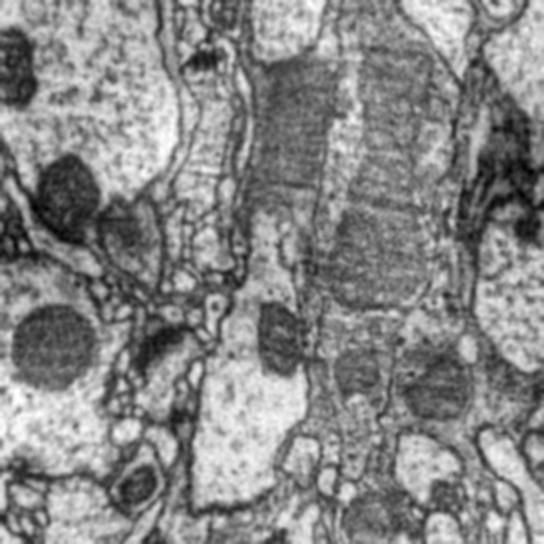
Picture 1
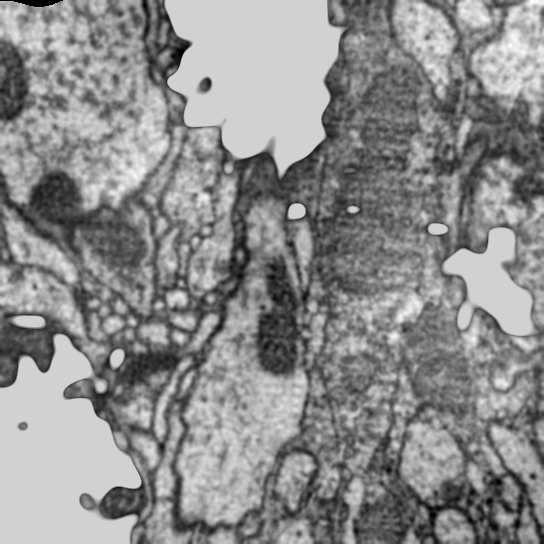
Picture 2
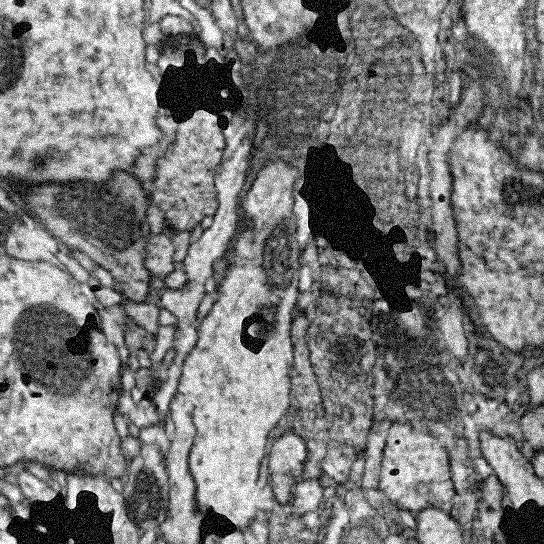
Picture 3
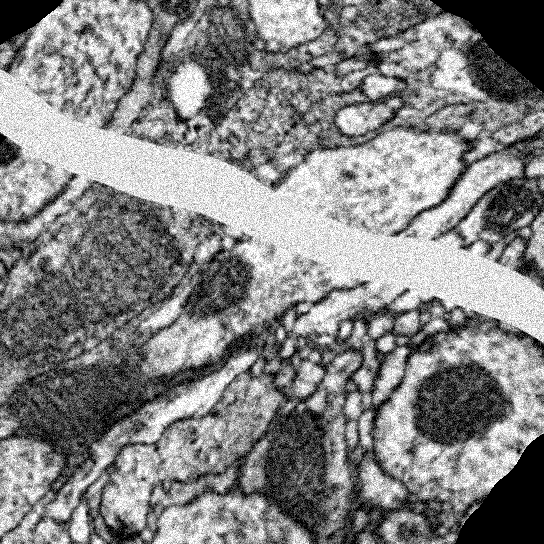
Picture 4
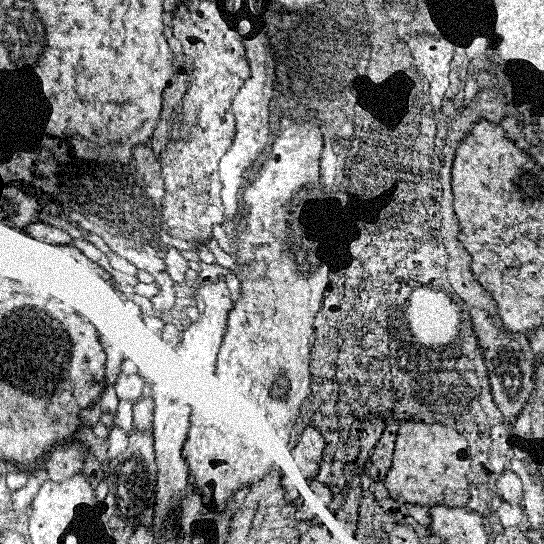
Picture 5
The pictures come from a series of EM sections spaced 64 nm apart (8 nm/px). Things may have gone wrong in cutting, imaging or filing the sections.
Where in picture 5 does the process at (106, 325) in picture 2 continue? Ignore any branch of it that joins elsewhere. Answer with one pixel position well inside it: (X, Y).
(148, 290)

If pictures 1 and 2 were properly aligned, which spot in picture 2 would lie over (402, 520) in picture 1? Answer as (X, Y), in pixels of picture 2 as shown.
(410, 519)

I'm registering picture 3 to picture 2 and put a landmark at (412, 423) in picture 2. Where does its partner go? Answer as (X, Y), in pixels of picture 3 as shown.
(394, 426)

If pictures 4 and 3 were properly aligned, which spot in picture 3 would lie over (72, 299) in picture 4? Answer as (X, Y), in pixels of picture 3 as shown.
(375, 134)

